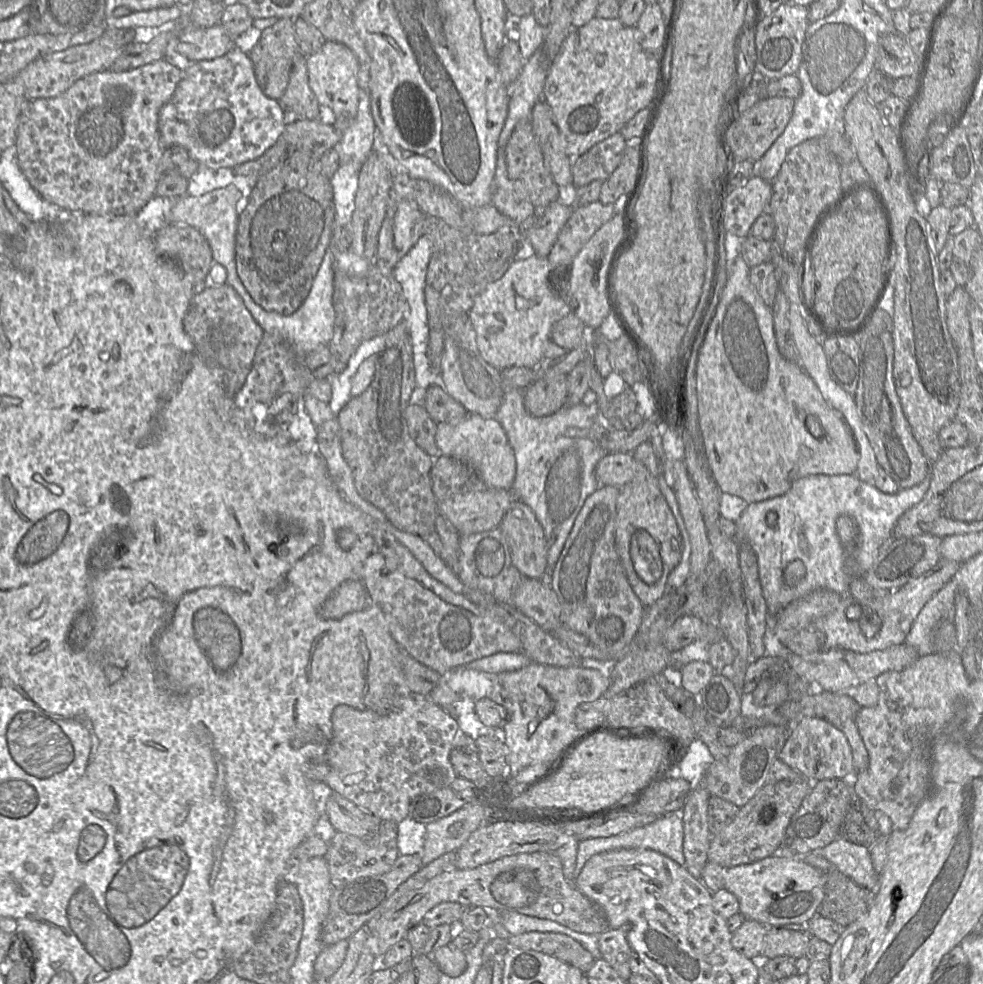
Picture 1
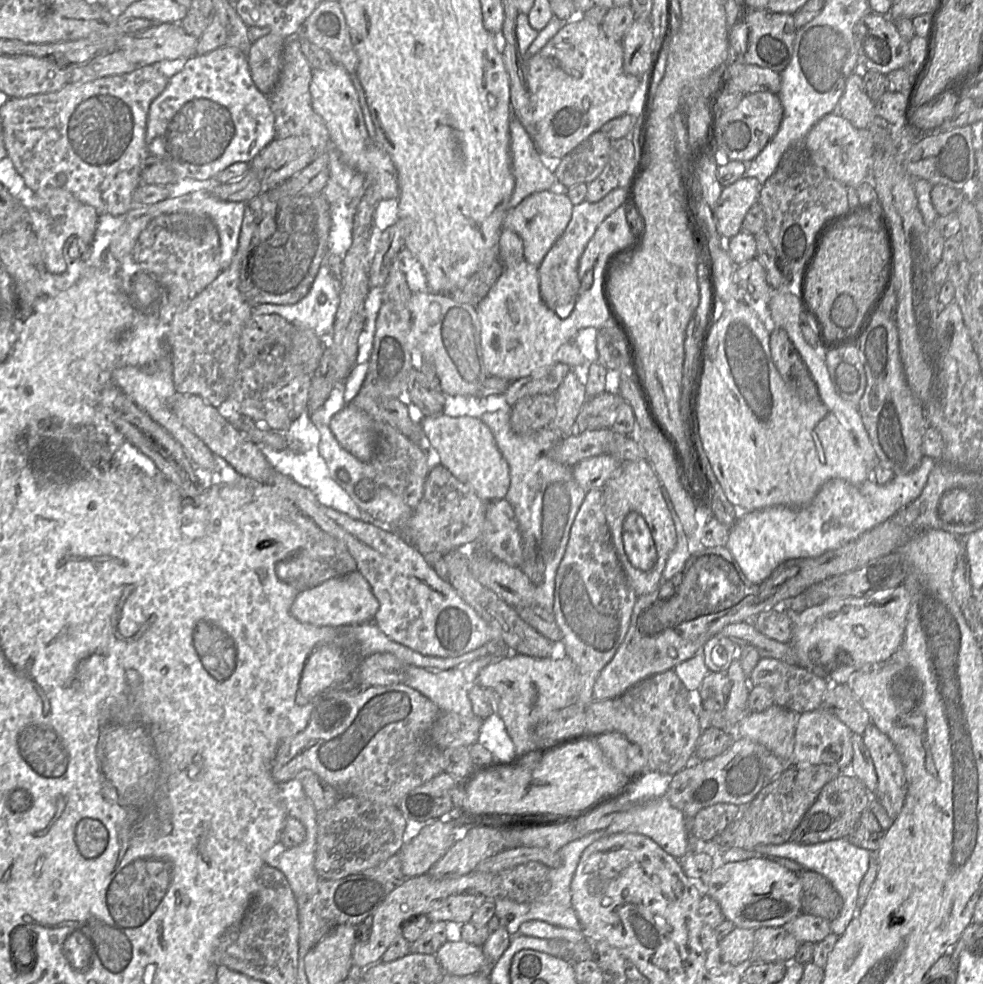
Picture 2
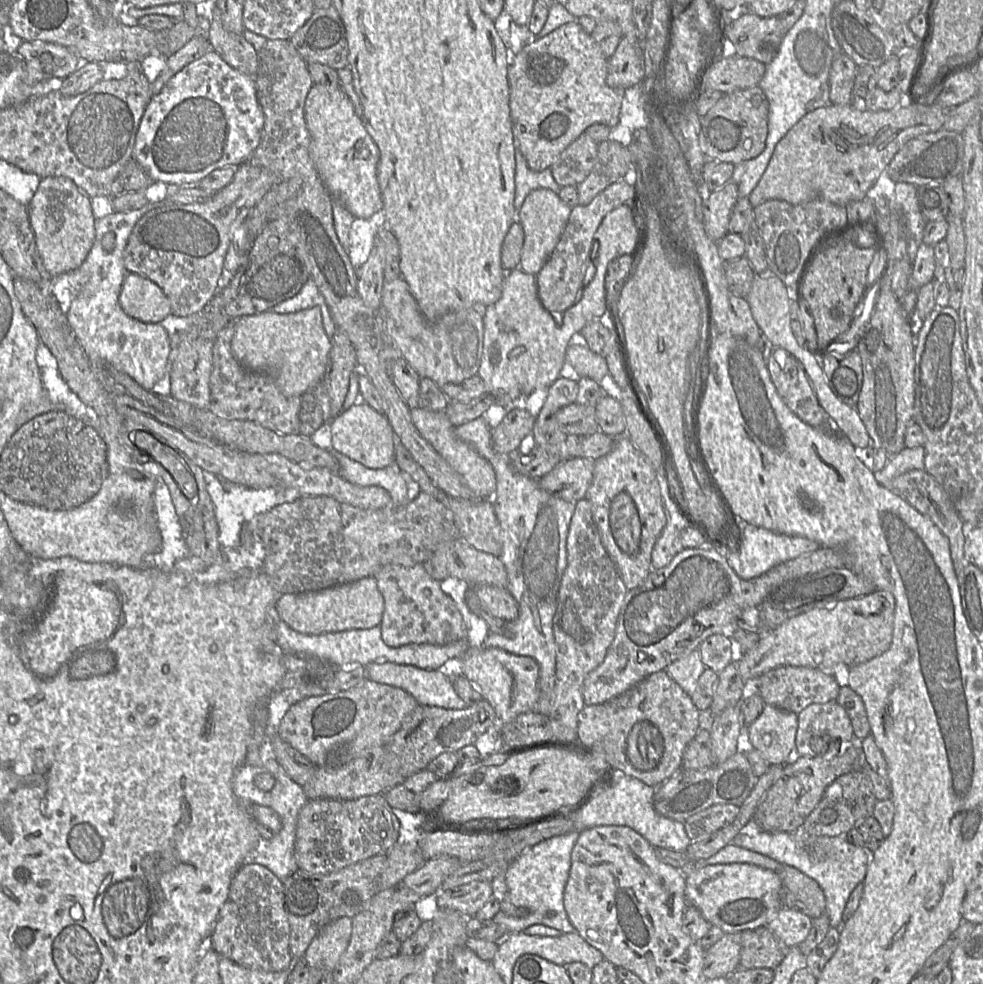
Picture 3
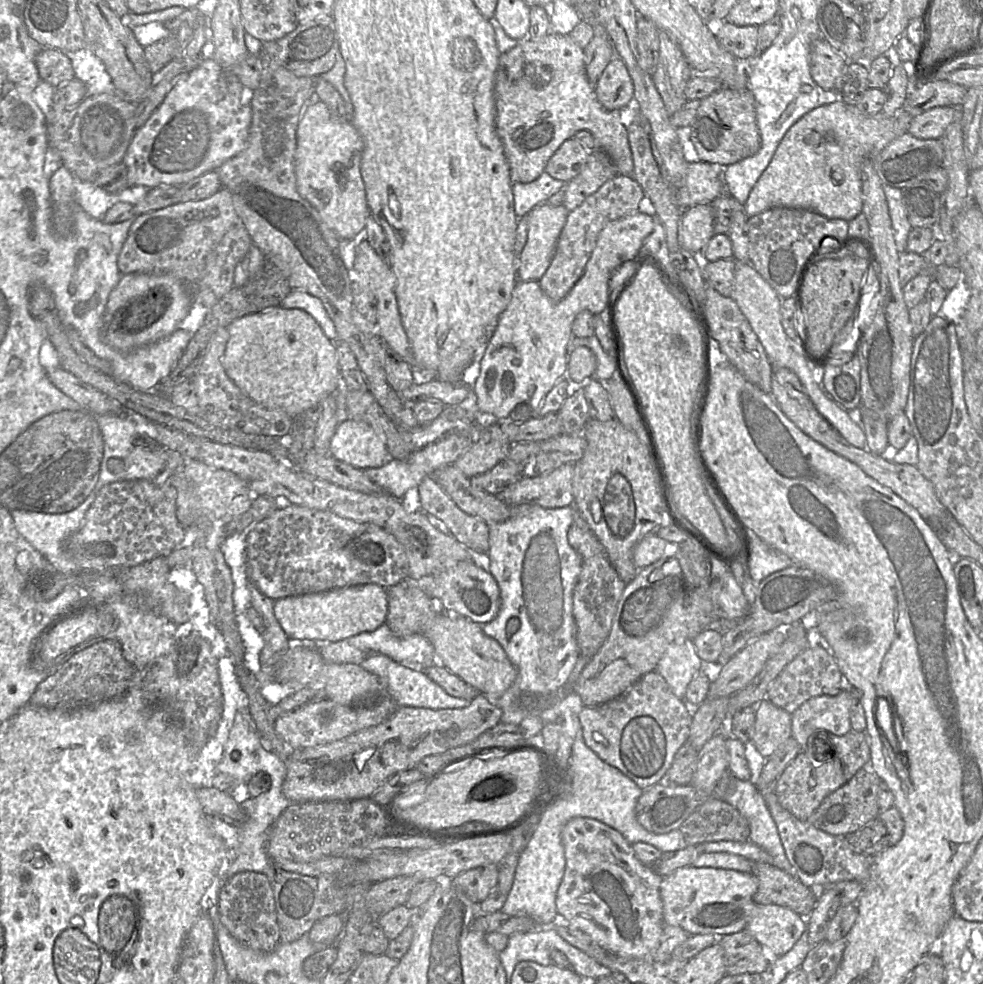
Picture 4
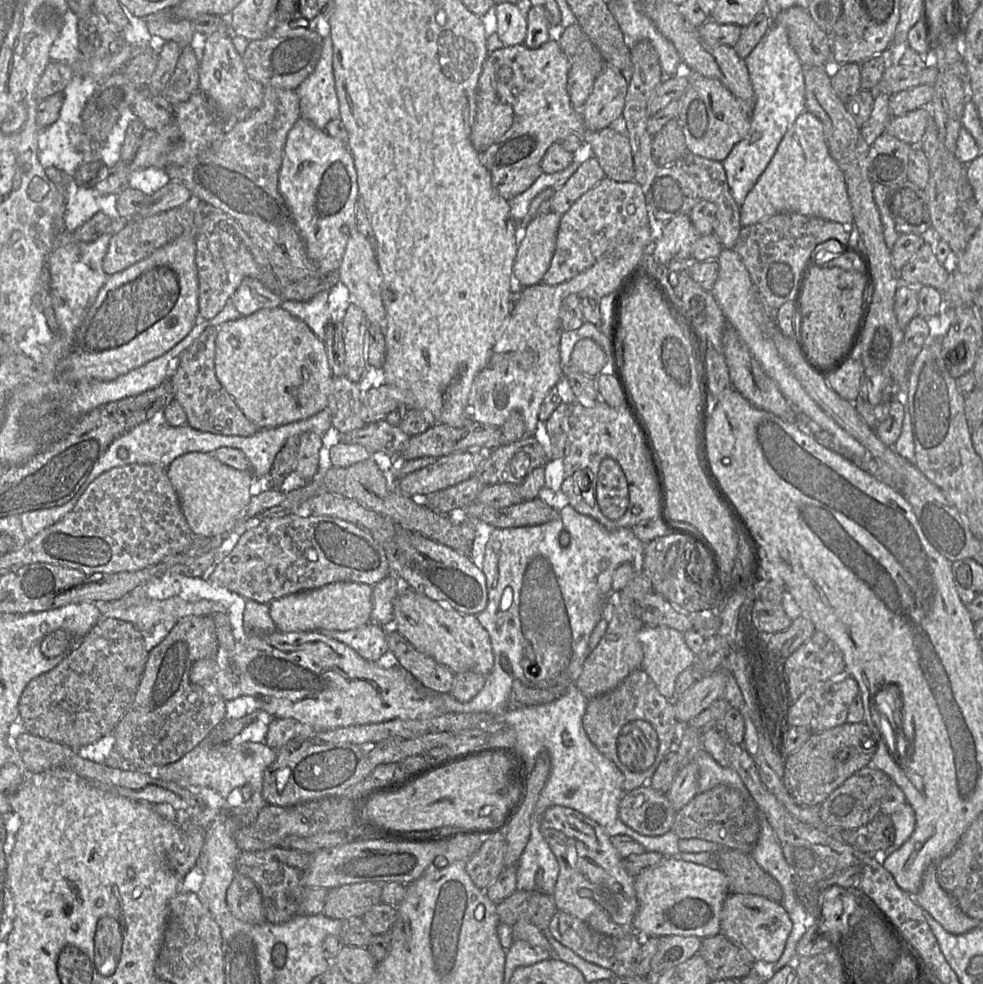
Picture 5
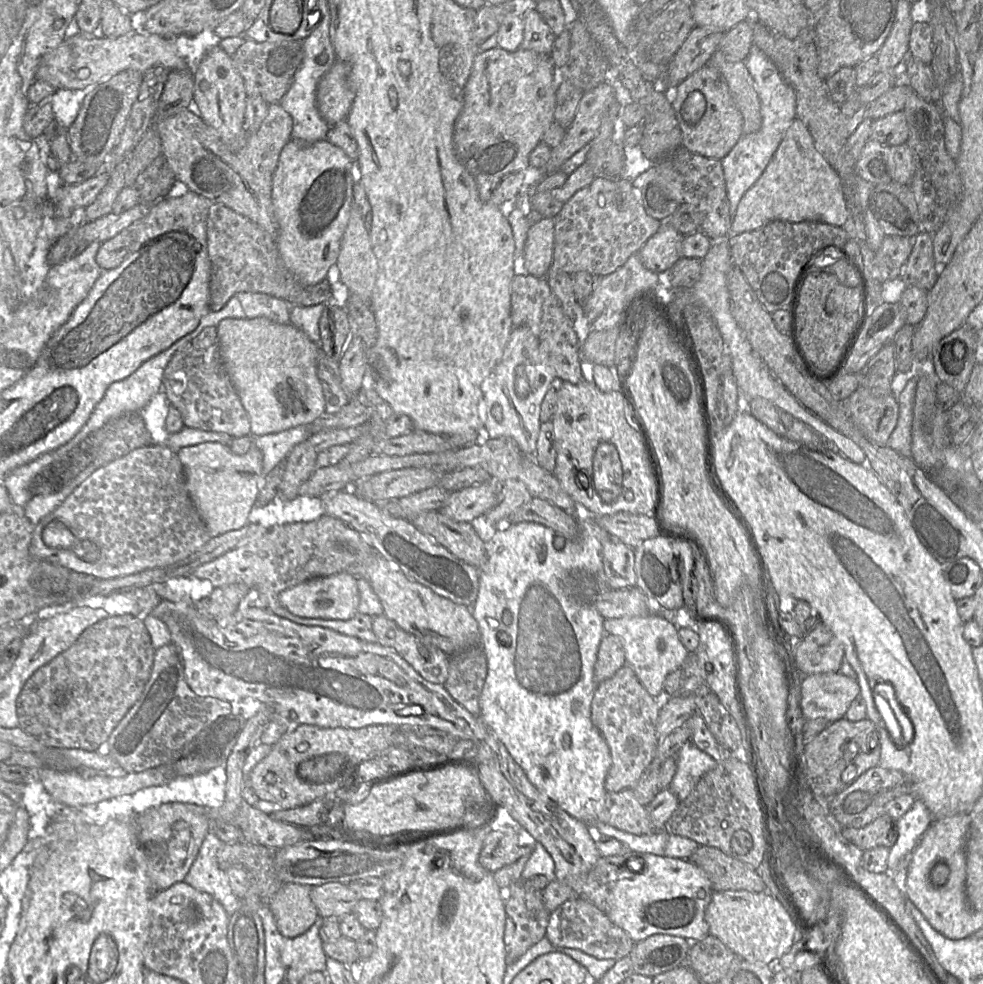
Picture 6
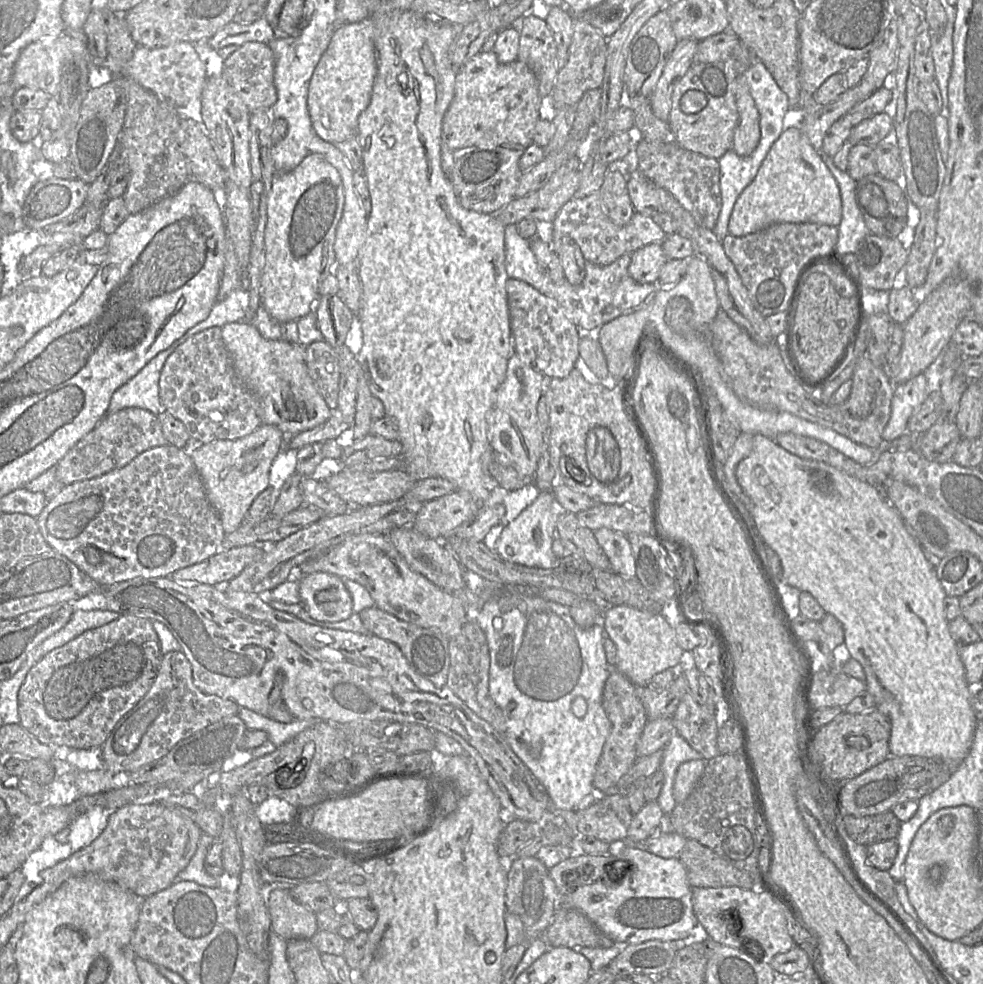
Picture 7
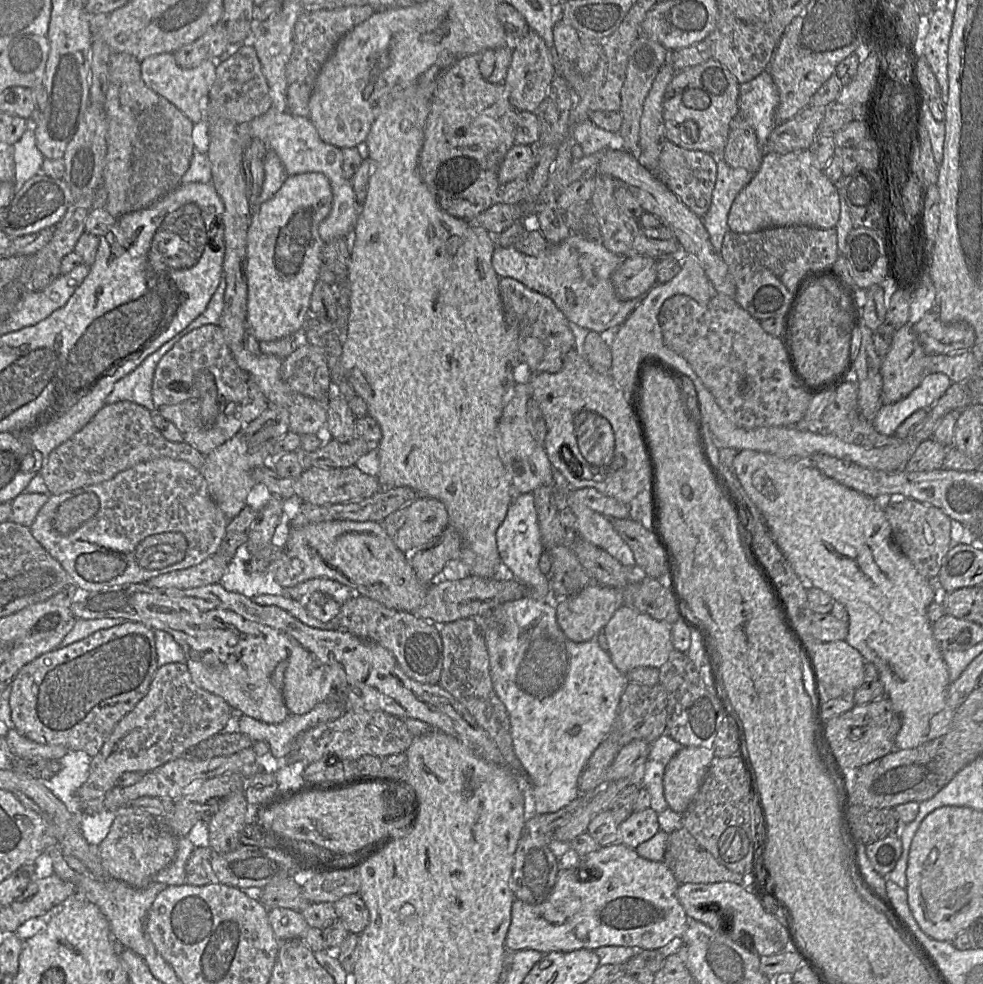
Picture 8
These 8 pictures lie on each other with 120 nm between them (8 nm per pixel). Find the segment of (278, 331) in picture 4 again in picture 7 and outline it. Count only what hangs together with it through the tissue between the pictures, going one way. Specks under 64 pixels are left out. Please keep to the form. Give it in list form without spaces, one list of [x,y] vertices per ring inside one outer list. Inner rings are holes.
[[[249,321],[225,324],[223,342],[240,380],[258,401],[261,423],[274,425],[292,436],[325,423],[333,414],[310,377],[305,362],[305,347],[300,343],[264,338]]]

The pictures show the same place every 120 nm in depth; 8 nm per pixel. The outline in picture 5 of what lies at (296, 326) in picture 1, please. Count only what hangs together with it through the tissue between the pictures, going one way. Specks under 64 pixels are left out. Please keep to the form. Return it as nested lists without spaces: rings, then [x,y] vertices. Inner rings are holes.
[[[323,290],[306,302],[283,300],[280,307],[306,323],[324,341],[326,326],[331,321],[327,299],[328,291]]]

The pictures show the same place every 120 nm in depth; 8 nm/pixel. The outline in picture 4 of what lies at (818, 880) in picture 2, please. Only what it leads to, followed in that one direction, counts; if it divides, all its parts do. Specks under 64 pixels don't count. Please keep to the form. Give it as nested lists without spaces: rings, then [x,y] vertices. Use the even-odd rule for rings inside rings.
[[[755,862],[751,874],[758,883],[753,895],[755,904],[786,907],[803,918],[807,918],[815,907],[818,892],[774,865]]]

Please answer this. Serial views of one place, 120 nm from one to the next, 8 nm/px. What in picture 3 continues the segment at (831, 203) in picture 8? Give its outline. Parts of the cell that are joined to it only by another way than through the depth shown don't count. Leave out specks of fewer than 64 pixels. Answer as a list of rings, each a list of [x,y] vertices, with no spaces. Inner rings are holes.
[[[905,101],[894,109],[876,112],[866,110],[861,105],[836,104],[809,112],[776,145],[764,174],[748,196],[750,204],[756,207],[767,200],[783,200],[797,205],[816,197],[839,205],[862,200],[908,141],[942,129],[949,109],[938,104],[928,106]]]

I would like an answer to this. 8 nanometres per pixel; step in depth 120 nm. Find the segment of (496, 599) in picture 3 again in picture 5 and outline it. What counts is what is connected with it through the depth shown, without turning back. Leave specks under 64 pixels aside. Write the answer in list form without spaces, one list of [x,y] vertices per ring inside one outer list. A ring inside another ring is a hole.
[[[394,525],[394,535],[383,543],[392,574],[409,588],[462,614],[477,615],[488,603],[486,577],[469,556],[416,531]]]

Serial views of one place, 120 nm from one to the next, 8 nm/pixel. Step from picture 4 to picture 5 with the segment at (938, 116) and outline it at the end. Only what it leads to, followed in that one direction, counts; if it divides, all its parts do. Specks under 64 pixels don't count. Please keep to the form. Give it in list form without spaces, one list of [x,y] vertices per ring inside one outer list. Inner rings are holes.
[[[929,108],[916,109],[902,116],[892,117],[885,132],[907,144],[918,146],[931,117]]]

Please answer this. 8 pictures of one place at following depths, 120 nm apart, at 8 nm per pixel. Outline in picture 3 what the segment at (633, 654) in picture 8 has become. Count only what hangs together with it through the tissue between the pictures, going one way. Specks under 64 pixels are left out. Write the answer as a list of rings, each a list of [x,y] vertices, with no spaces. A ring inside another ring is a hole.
[[[699,649],[671,663],[665,671],[689,695],[697,686],[698,679],[705,670]]]

